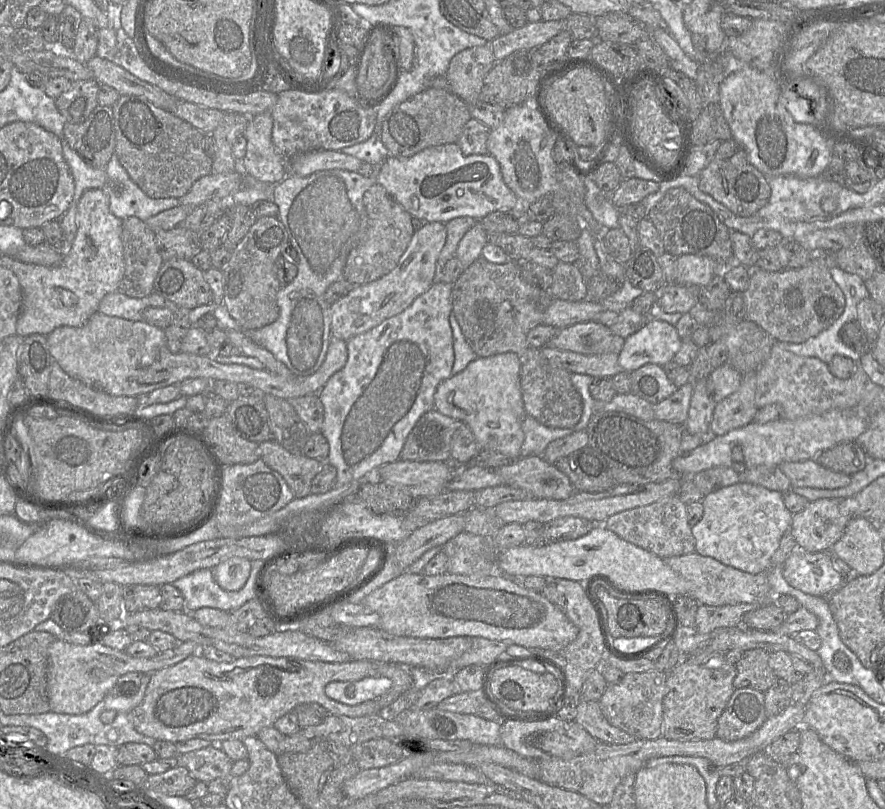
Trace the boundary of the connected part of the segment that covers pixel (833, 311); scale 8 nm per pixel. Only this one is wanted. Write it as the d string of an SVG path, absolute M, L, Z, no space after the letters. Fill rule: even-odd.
M813 254L807 265L778 272L750 269L748 288L743 292L743 317L756 323L774 340L802 343L829 328L843 313L843 291L830 274L830 254Z

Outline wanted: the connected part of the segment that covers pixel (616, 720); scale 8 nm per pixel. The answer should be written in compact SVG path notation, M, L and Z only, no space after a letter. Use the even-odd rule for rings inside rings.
M659 670L625 674L619 684L608 684L599 703L608 723L638 738L654 740L662 736L663 699L668 674Z

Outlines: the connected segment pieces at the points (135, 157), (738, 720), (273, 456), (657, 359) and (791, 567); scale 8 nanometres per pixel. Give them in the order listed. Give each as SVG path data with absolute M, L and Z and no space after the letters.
M120 95L112 106L115 151L130 178L151 198L181 198L201 177L211 174L212 157L203 150L204 134L141 96Z
M735 689L718 719L716 737L734 742L757 731L766 720L764 693L750 689Z
M275 440L260 443L259 456L285 479L295 498L310 494L311 482L325 462L291 453Z
M649 320L636 333L619 341L619 365L626 372L646 364L662 367L673 361L681 340L675 326L663 320Z
M796 546L782 569L792 587L813 596L829 596L844 585L844 577L835 569L830 551L808 552Z

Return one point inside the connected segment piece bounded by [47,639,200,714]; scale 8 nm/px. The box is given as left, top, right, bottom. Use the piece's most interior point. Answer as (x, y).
(78, 676)

